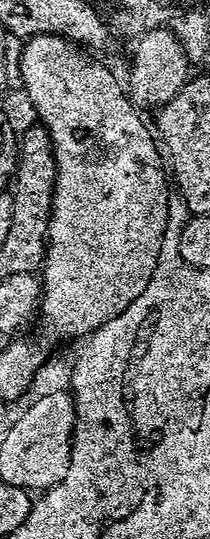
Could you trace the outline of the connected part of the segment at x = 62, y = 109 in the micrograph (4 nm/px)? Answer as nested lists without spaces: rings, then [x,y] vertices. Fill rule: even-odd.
[[[38,34],[29,36],[23,41],[20,50],[20,83],[22,92],[28,95],[30,103],[36,107],[35,119],[47,128],[52,139],[52,153],[56,159],[56,185],[52,191],[52,210],[48,214],[48,243],[44,250],[44,263],[42,265],[42,291],[40,293],[40,306],[38,309],[39,323],[44,323],[44,328],[56,340],[72,340],[75,336],[87,338],[94,330],[101,328],[110,318],[114,318],[150,282],[154,274],[154,266],[158,258],[164,252],[162,238],[168,230],[168,197],[170,188],[164,185],[166,180],[166,168],[162,163],[162,152],[155,139],[148,140],[150,128],[144,125],[141,113],[135,104],[128,99],[125,85],[116,81],[116,76],[104,64],[99,64],[96,60],[91,60],[85,49],[81,45],[73,44],[66,36],[55,36],[54,34]]]

